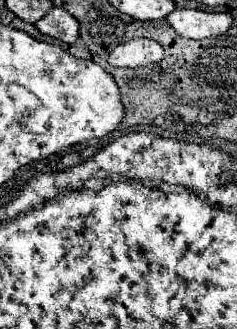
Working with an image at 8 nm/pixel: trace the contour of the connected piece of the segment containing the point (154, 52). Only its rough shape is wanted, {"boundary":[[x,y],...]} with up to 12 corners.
{"boundary":[[153,39],[117,45],[107,61],[113,67],[145,67],[163,59]]}

